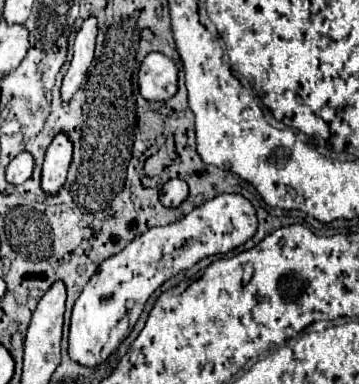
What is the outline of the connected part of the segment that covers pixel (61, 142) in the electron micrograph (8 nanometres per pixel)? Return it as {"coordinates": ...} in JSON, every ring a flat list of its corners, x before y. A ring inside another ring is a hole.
{"coordinates":[[58,134,46,150,40,186,46,194,56,194,66,182,66,172,72,160,72,144,66,134]]}

